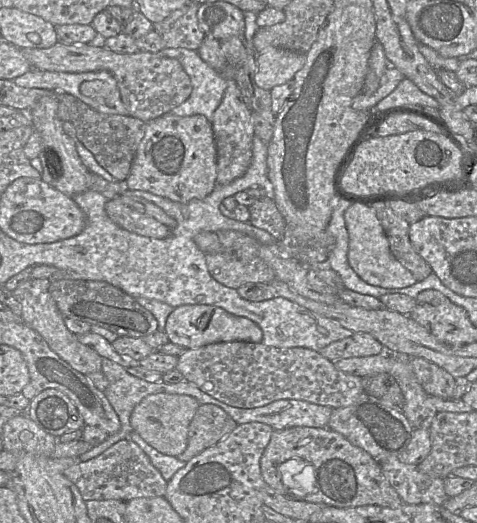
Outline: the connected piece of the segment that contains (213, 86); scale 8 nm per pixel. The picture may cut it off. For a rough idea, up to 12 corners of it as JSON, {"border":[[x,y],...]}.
{"border":[[164,48],[192,84],[189,98],[169,114],[211,122],[227,78],[195,50]]}

